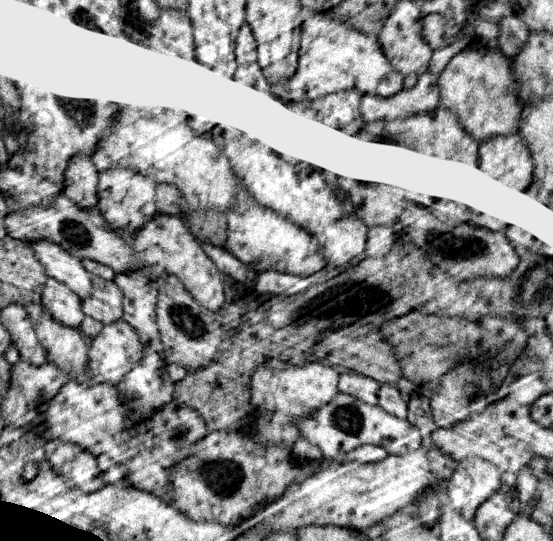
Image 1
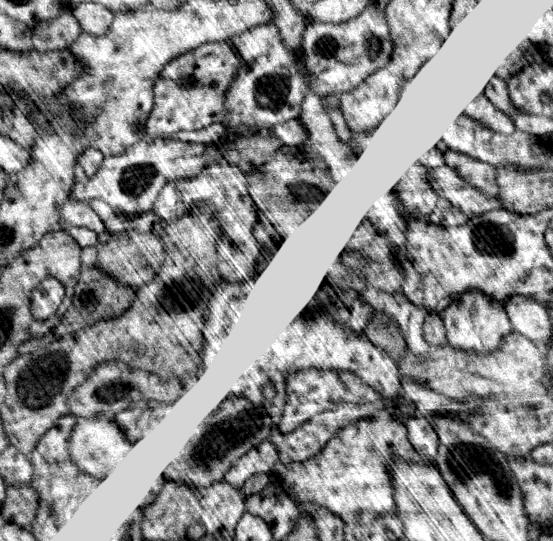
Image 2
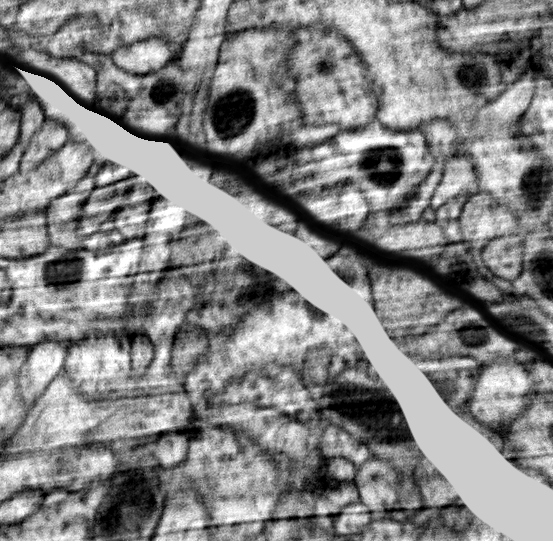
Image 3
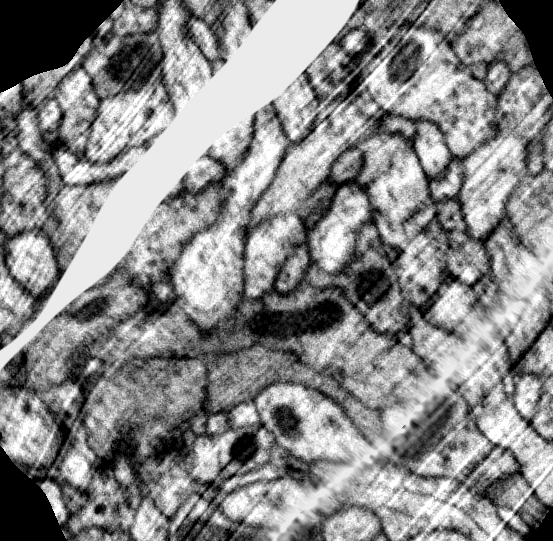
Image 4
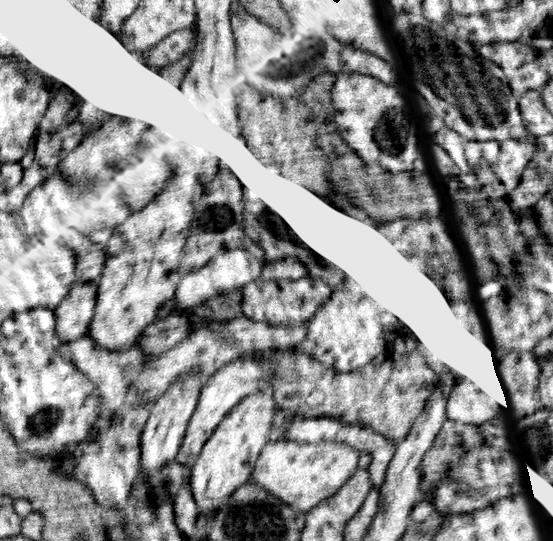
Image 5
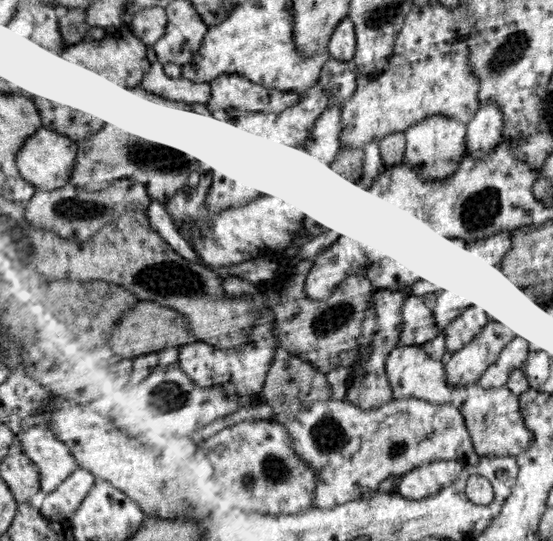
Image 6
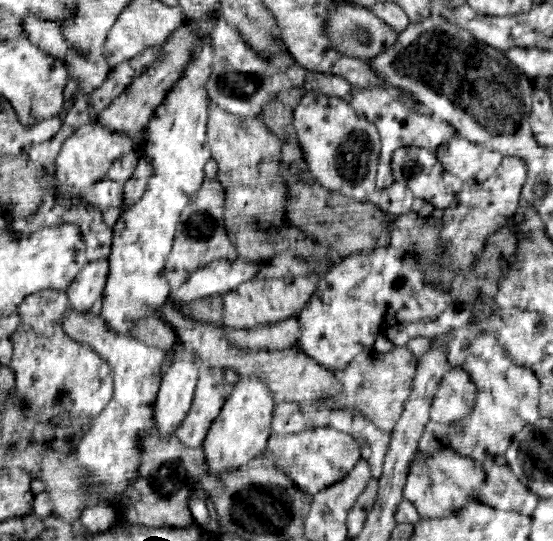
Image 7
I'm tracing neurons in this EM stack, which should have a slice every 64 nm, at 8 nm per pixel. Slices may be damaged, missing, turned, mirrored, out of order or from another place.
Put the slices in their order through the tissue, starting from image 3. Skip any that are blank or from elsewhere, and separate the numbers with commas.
3, 2, 6, 1, 4, 5, 7

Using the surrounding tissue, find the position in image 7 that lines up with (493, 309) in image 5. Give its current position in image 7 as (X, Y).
(487, 329)

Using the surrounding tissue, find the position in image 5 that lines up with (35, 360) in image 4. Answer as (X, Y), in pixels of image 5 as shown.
(525, 326)

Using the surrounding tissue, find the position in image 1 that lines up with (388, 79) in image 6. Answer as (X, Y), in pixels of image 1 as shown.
(183, 127)

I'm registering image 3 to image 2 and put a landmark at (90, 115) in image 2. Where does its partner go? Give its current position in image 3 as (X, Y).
(423, 82)

